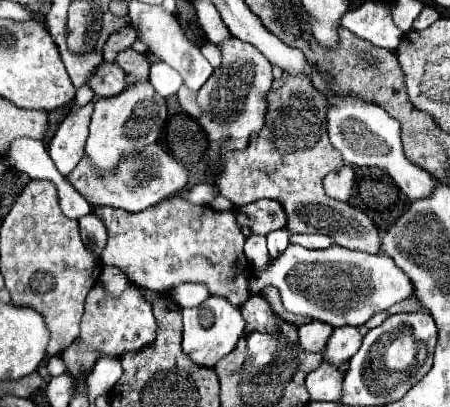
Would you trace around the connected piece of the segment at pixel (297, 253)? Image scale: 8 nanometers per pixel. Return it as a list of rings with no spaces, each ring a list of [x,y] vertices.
[[[289,245],[287,251],[271,263],[267,271],[255,271],[251,277],[251,291],[261,293],[265,285],[273,285],[281,293],[283,307],[289,313],[327,323],[331,327],[365,325],[375,313],[387,311],[391,305],[409,299],[413,283],[409,281],[393,259],[379,253],[363,253],[331,245],[321,251],[311,251],[299,245]]]

